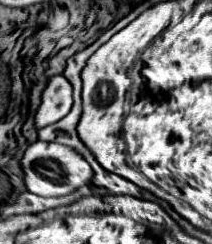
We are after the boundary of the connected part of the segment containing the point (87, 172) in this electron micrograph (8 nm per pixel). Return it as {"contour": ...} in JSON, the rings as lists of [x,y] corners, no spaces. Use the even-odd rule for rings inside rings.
{"contour":[[[37,141],[33,143],[21,161],[21,167],[25,171],[25,185],[31,193],[41,195],[41,197],[61,197],[69,195],[75,189],[89,185],[93,179],[93,169],[85,161],[81,153],[77,153],[73,147],[61,145],[61,143],[45,143]]]}

